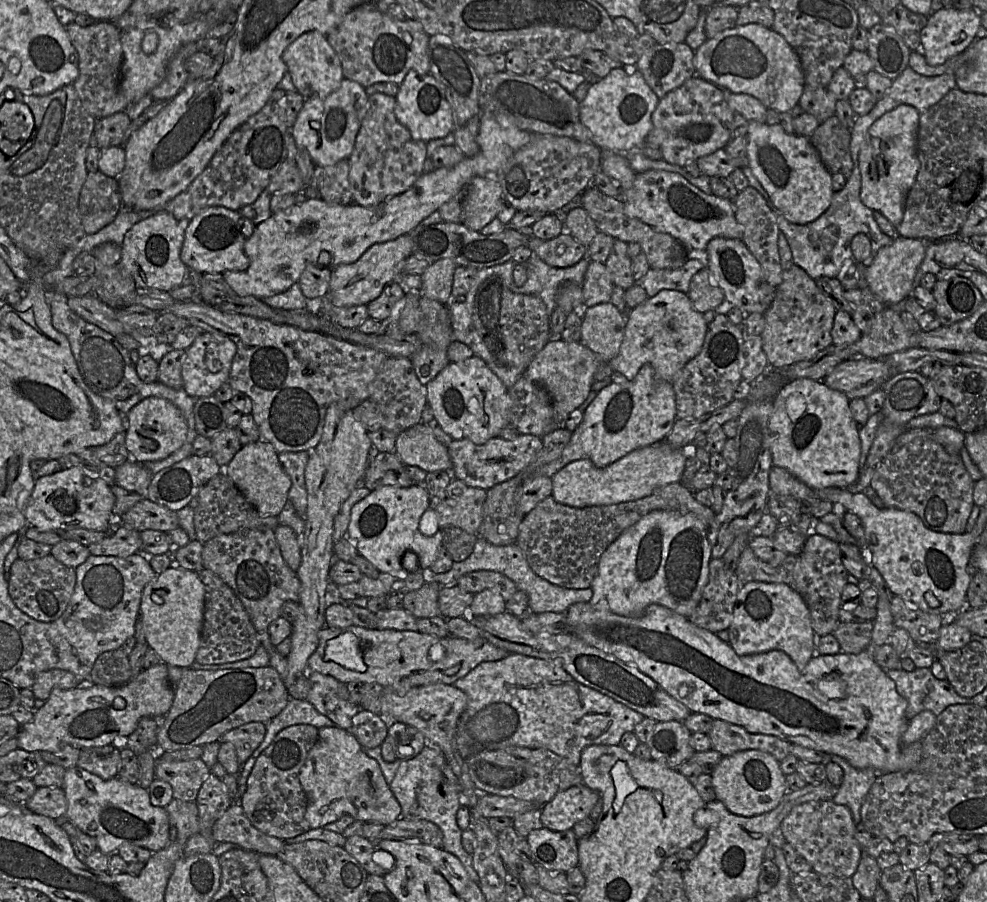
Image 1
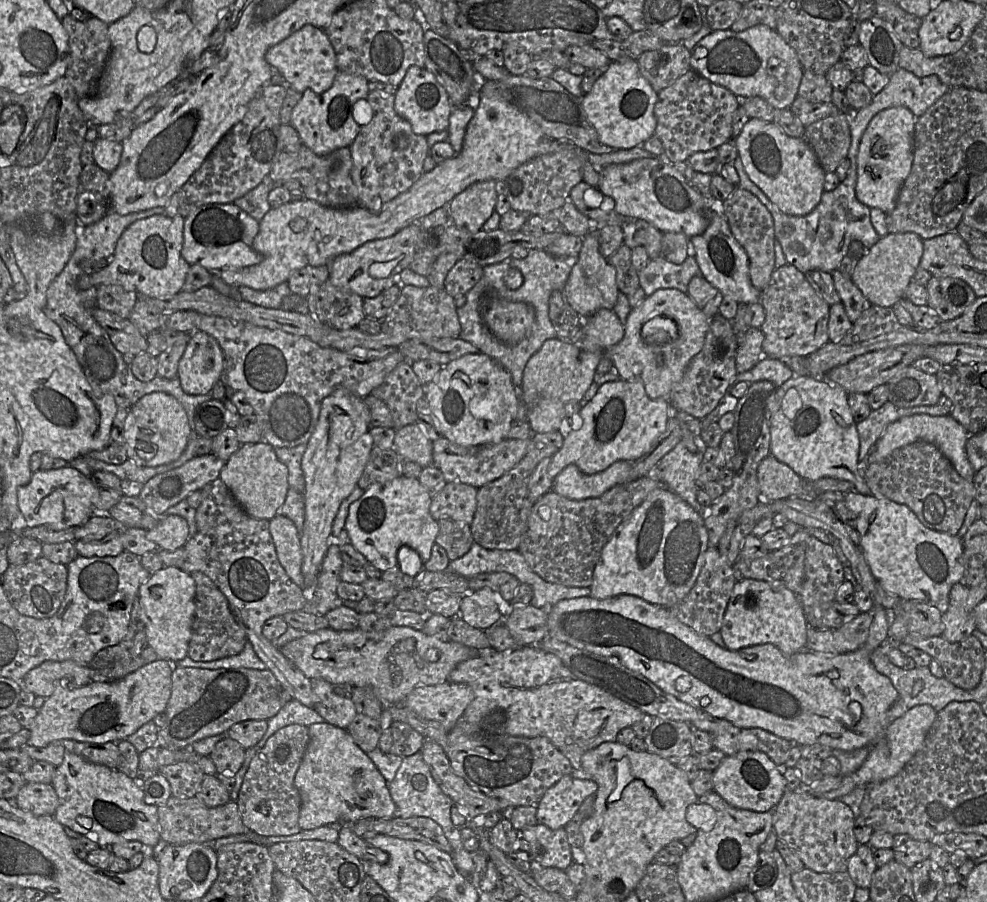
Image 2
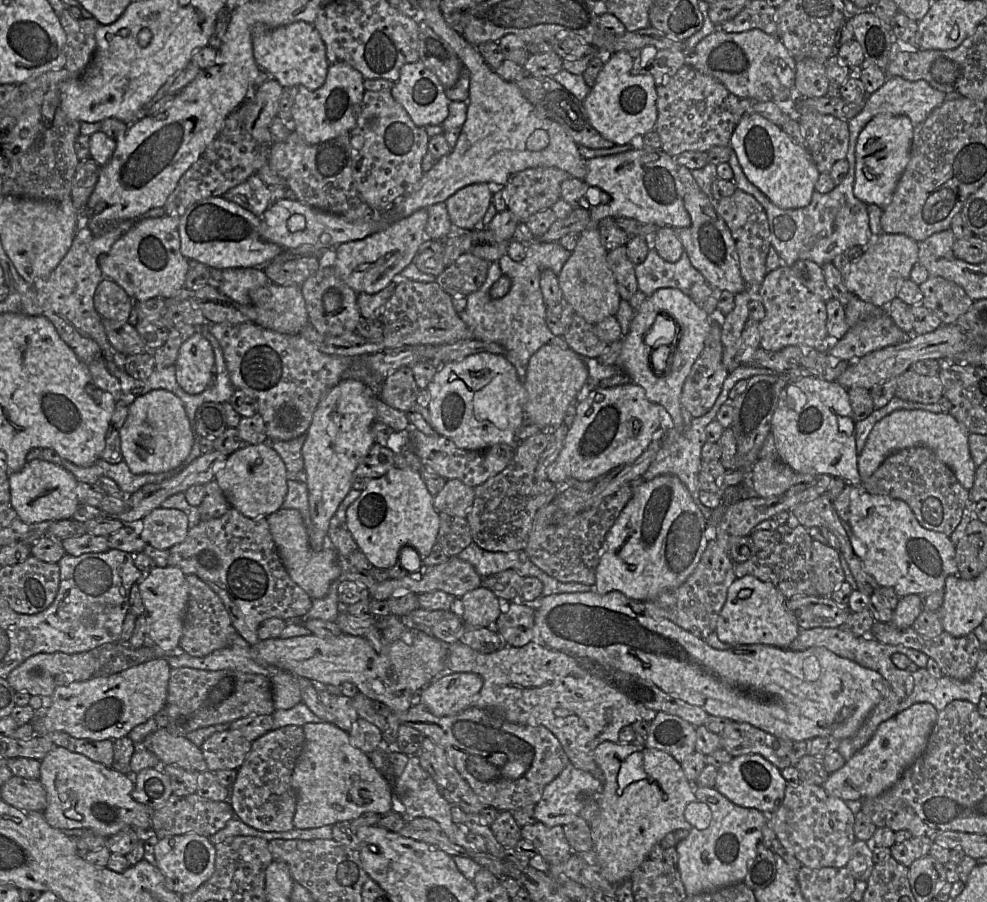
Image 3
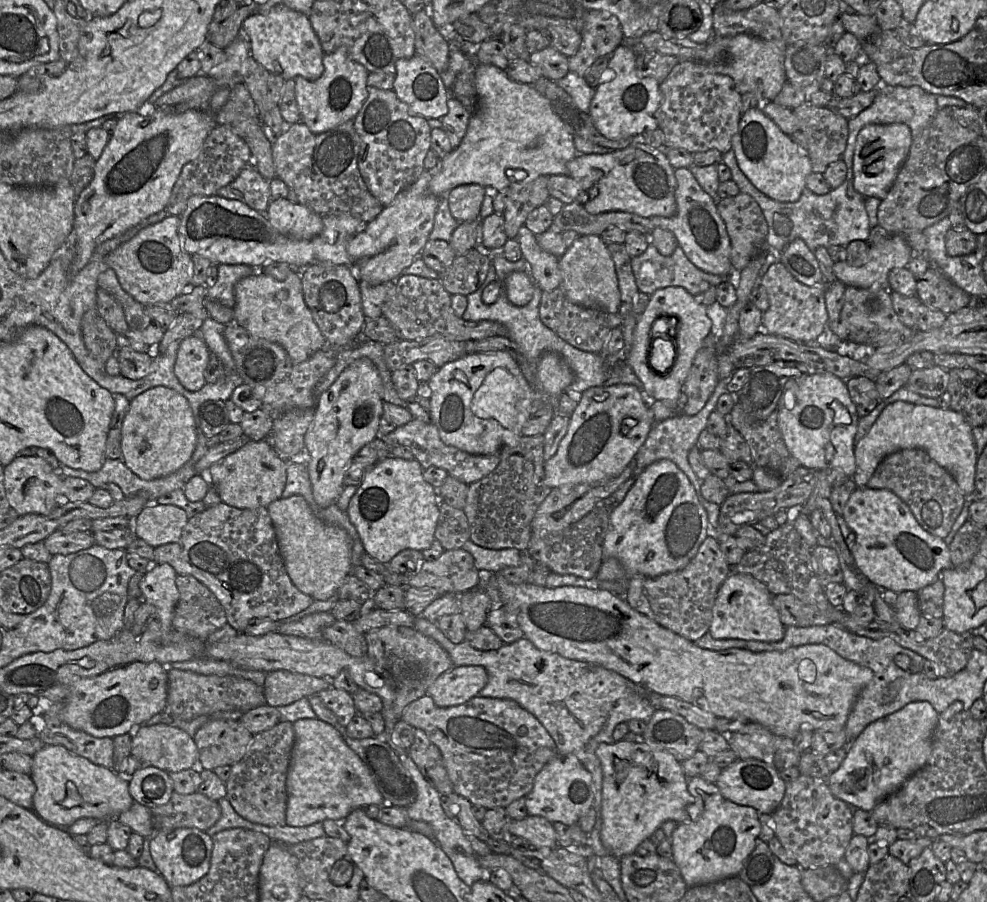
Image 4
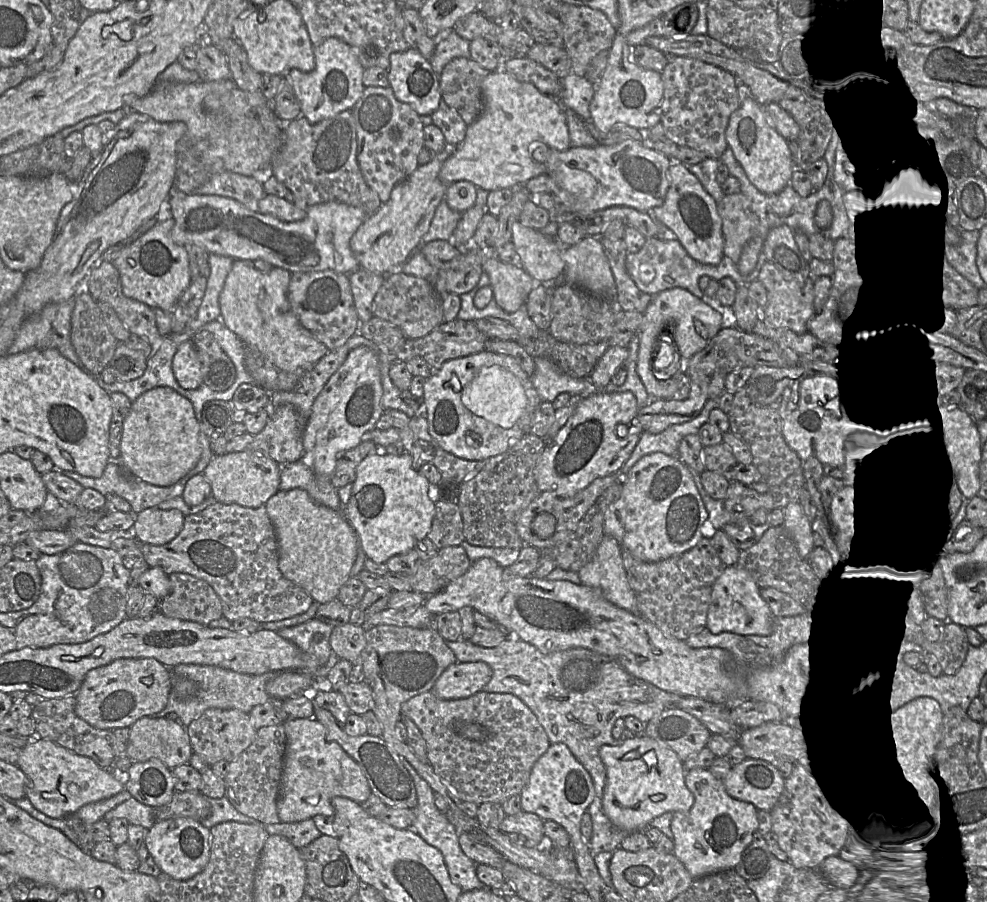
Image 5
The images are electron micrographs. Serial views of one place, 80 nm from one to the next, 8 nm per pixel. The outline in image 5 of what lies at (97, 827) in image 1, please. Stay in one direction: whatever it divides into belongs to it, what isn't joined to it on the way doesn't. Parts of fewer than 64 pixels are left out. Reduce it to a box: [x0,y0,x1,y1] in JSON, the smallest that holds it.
[16,739,124,818]

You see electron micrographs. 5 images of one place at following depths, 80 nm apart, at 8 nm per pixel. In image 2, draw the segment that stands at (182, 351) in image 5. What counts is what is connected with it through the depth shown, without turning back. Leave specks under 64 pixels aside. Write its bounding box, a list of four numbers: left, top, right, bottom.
[178,331,224,395]

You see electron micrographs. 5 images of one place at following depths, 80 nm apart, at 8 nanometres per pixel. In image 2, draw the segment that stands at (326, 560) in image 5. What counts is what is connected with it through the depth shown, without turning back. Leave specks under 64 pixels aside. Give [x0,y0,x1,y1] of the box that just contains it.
[269,514,306,589]

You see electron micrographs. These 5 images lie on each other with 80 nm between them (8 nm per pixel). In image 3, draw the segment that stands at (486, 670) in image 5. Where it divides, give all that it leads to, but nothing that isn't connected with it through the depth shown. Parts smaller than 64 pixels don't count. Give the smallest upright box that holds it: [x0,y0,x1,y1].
[416,673,483,717]

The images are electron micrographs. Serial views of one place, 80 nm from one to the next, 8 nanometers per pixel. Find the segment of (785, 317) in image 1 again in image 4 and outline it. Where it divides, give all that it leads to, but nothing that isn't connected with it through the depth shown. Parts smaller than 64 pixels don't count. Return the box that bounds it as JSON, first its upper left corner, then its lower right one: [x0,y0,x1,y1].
[760,262,829,344]

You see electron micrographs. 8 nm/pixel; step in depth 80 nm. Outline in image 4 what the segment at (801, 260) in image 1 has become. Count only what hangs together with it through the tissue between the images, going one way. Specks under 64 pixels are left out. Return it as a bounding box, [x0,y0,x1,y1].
[721,148,870,253]

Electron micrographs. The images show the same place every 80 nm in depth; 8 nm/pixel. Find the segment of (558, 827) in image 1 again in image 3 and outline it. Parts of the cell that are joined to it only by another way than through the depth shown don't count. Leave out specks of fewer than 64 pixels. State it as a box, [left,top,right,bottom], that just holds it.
[534,764,602,827]

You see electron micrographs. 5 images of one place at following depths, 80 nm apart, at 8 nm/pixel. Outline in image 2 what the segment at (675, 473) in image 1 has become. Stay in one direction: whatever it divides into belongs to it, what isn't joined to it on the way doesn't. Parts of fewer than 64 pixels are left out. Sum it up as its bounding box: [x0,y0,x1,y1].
[552,460,631,500]

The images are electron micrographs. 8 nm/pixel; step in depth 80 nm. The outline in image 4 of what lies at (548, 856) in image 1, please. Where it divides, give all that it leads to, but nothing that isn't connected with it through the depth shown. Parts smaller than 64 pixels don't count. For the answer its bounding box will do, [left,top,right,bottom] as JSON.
[508,815,558,849]

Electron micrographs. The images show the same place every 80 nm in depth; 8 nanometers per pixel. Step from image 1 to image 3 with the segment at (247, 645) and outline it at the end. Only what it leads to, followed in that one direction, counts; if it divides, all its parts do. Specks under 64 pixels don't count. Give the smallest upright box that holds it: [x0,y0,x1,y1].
[180,574,237,657]

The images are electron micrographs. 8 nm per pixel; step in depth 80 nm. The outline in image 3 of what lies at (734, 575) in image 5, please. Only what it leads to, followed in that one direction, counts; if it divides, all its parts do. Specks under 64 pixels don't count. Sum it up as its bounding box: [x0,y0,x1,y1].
[715,576,800,649]

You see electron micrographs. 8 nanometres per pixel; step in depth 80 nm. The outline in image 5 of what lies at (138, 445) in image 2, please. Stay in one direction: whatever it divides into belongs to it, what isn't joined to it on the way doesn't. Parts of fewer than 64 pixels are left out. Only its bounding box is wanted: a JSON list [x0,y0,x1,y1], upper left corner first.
[111,387,202,487]

